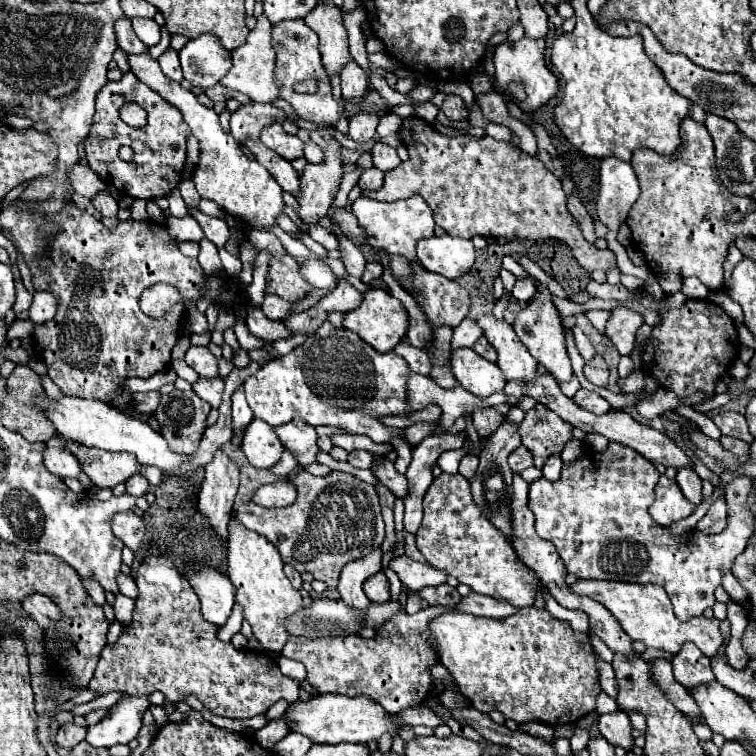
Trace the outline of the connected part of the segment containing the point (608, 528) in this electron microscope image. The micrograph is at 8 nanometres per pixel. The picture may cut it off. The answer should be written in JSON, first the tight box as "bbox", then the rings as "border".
{"bbox":[529,443,755,621],"border":[[[609,443],[607,451],[595,453],[587,451],[579,461],[563,465],[561,479],[551,483],[545,479],[533,481],[529,485],[529,509],[535,515],[537,535],[551,541],[561,555],[565,569],[579,579],[609,579],[609,581],[629,581],[629,583],[655,583],[661,585],[671,603],[679,621],[701,615],[707,607],[713,607],[713,591],[721,585],[723,573],[727,573],[739,553],[745,551],[747,541],[755,529],[751,511],[745,507],[745,499],[753,489],[753,481],[747,477],[731,479],[725,485],[725,497],[729,505],[729,525],[725,531],[707,535],[697,529],[673,535],[667,527],[659,527],[651,515],[649,507],[653,503],[653,491],[659,481],[659,471],[643,455],[635,453],[617,443]]]}

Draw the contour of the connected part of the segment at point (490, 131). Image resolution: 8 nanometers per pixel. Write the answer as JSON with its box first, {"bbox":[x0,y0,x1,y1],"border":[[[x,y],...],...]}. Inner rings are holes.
{"bbox":[485,125,511,141],"border":[[[487,125],[487,129],[485,129],[485,133],[487,135],[491,135],[491,137],[495,137],[495,139],[501,139],[501,141],[511,141],[511,131],[507,129],[507,127],[503,127],[503,125]]]}

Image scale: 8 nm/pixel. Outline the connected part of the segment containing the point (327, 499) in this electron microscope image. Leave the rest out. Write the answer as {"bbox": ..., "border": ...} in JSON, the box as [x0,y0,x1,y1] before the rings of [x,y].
{"bbox":[237,471,385,589],"border":[[[301,471],[293,483],[297,487],[293,505],[267,509],[247,501],[237,507],[237,519],[247,529],[267,537],[279,549],[283,563],[293,565],[297,571],[309,571],[315,579],[327,583],[329,589],[335,589],[341,569],[349,561],[379,549],[385,539],[377,491],[373,485],[343,471],[331,471],[327,477]]]}

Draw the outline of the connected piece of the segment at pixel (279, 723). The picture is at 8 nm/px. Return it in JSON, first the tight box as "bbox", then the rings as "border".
{"bbox":[255,719,289,749],"border":[[[273,719],[269,721],[263,729],[255,731],[255,739],[259,741],[259,745],[263,745],[263,749],[273,749],[273,745],[283,739],[289,733],[289,725],[287,719]]]}

